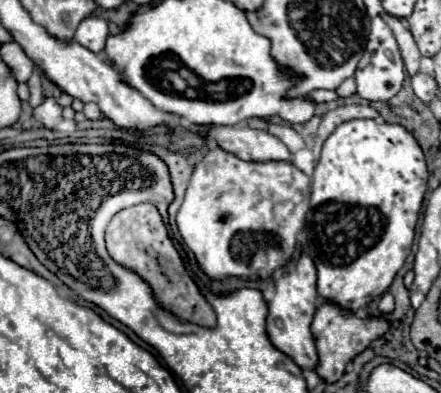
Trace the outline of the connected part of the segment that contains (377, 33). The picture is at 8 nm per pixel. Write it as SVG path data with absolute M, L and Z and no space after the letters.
M380 16L372 18L372 30L368 36L368 44L356 68L354 78L358 84L358 94L366 100L384 100L388 98L388 94L398 92L404 82L404 62L402 62L396 38L392 36L392 30L386 26L386 22Z

